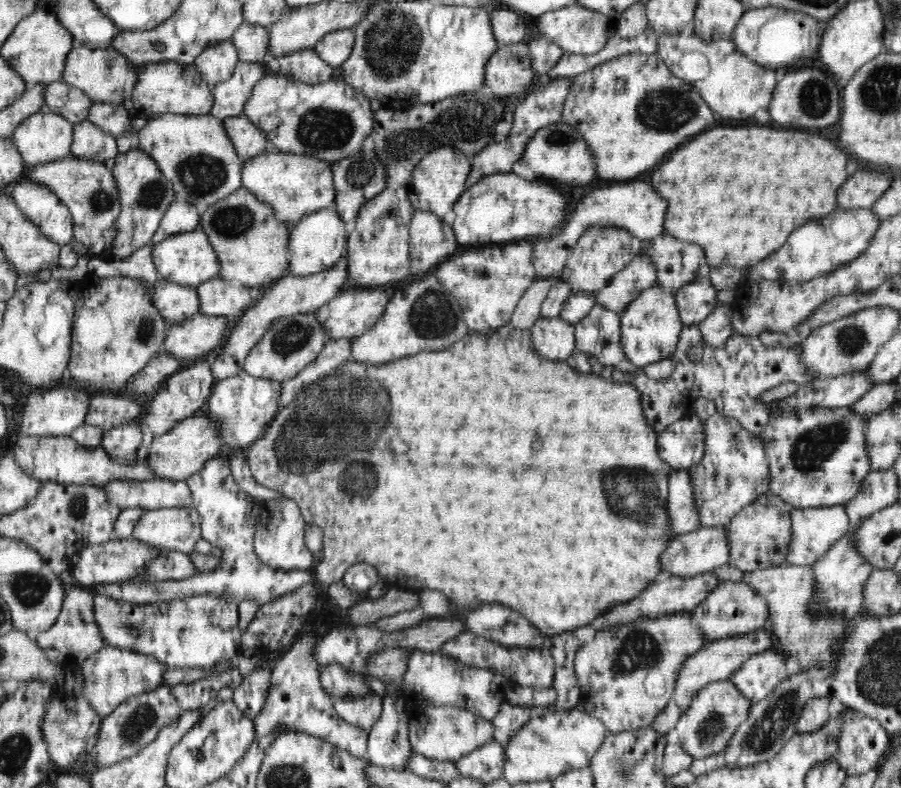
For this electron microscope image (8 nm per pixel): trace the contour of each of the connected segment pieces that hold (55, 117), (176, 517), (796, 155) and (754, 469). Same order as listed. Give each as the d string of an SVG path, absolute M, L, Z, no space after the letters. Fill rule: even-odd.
M43 109L17 125L12 143L26 167L59 161L70 156L73 125L64 115Z
M192 505L146 511L132 530L132 539L163 551L190 554L201 538L198 513Z
M718 124L714 126L714 130L704 132L704 134L696 136L696 138L692 138L690 142L682 144L670 156L672 158L668 158L664 164L660 164L660 168L654 172L652 184L650 184L652 190L656 191L656 194L660 195L660 198L664 198L665 204L666 202L670 202L670 204L667 204L667 206L670 206L670 210L665 210L664 234L670 235L674 239L700 246L710 267L725 265L745 269L758 264L766 256L770 256L770 254L776 252L787 241L788 234L794 228L818 219L826 219L833 211L838 210L836 205L837 189L849 178L846 168L848 156L844 156L844 152L840 152L840 148L836 148L836 144L832 140L828 140L828 138L824 138L820 134L794 132L794 130L774 130L774 128L766 128L766 126L720 128L720 124Z
M718 411L701 422L701 432L703 432L704 453L700 461L688 468L690 481L694 487L692 490L694 503L699 509L702 529L728 526L733 517L736 517L744 508L748 508L748 504L769 493L769 466L764 443L759 435L744 428L736 419L726 417Z

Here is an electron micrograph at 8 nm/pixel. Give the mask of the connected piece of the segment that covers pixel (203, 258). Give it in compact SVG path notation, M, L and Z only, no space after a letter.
M200 228L192 232L165 237L151 248L153 266L163 280L186 287L198 287L203 282L218 276L216 253L212 250L208 236Z

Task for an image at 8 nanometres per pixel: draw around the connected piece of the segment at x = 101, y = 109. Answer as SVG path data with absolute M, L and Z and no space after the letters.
M94 103L85 118L100 130L115 137L132 132L132 115L122 105Z

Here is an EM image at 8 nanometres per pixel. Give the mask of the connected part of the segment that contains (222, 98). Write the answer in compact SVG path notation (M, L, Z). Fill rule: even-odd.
M240 61L230 79L211 87L214 105L210 115L219 119L240 115L253 92L253 85L266 76L264 65Z

